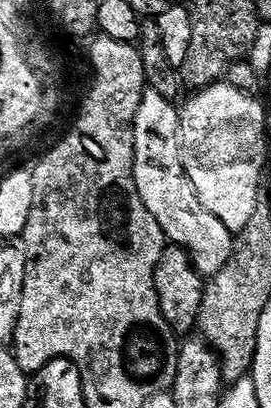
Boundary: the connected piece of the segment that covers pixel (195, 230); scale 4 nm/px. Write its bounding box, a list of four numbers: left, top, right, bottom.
[135,88,235,279]

